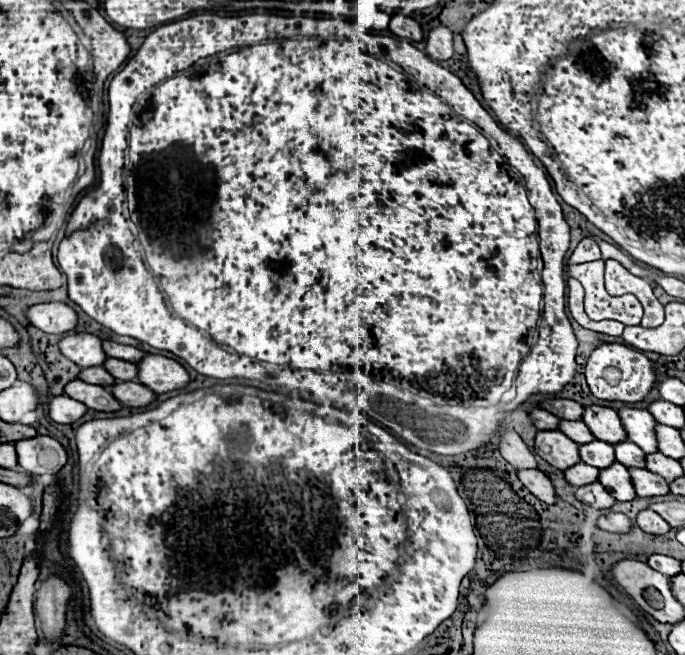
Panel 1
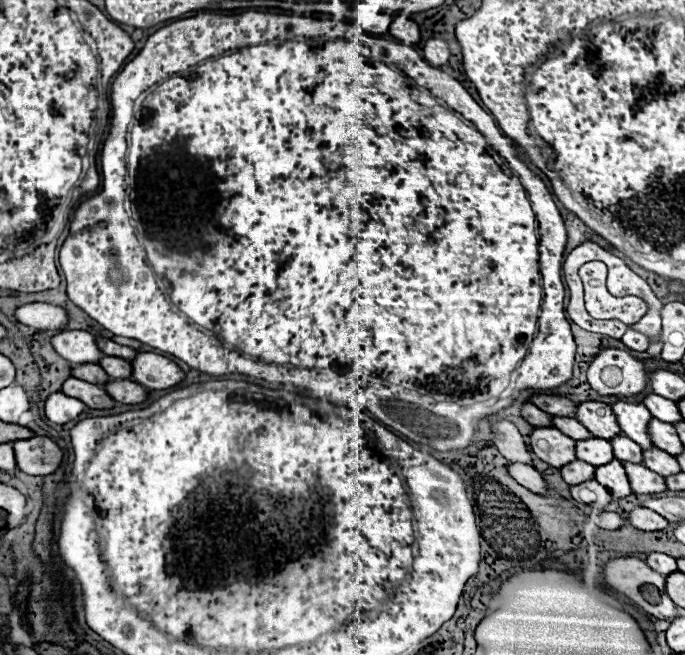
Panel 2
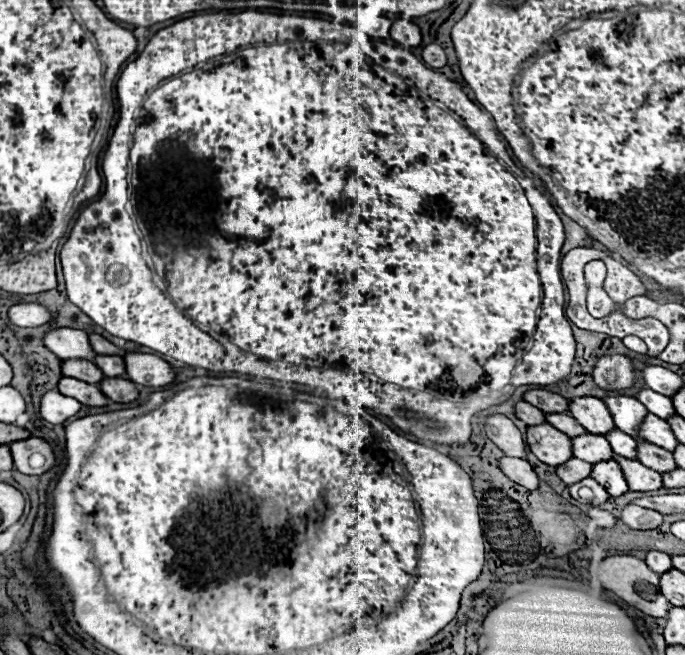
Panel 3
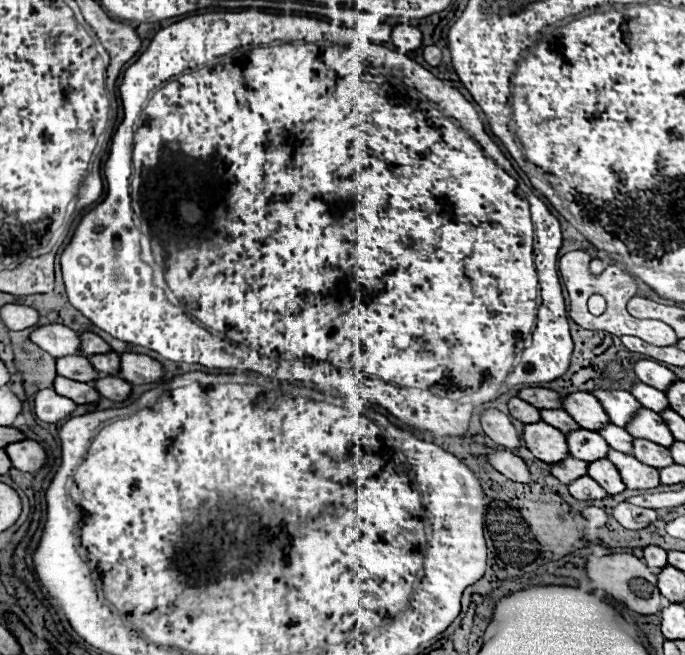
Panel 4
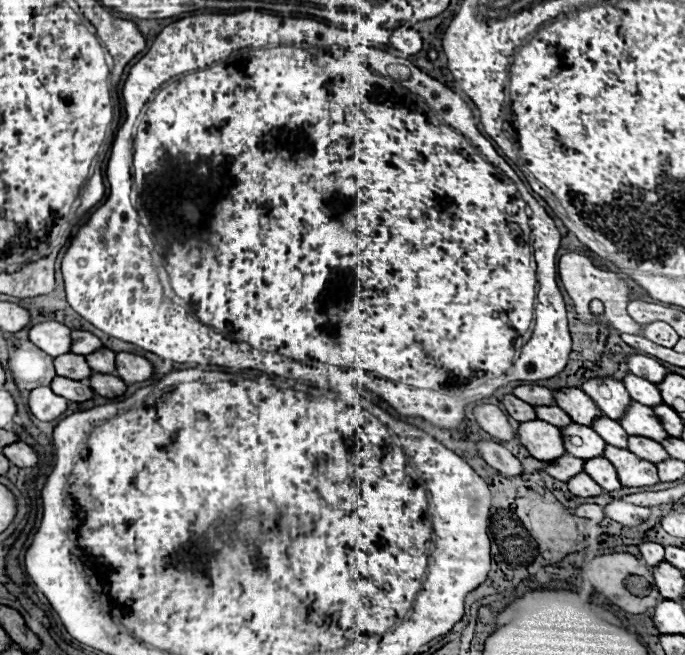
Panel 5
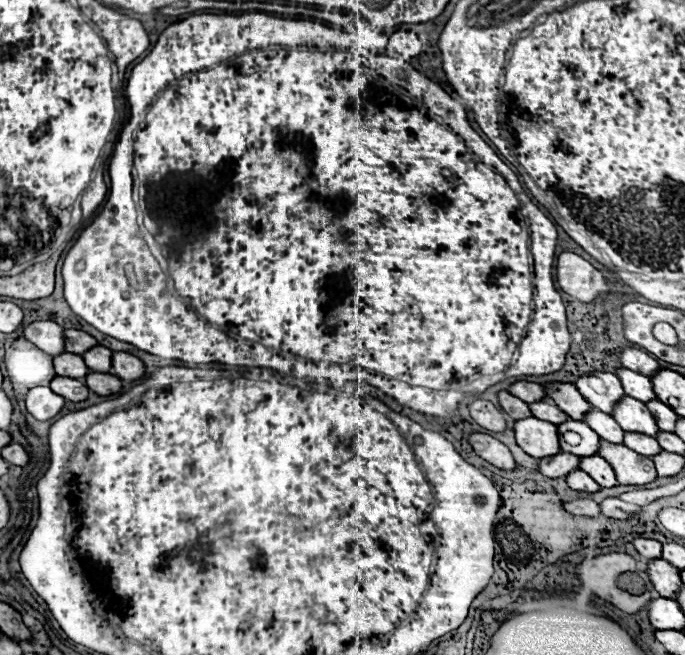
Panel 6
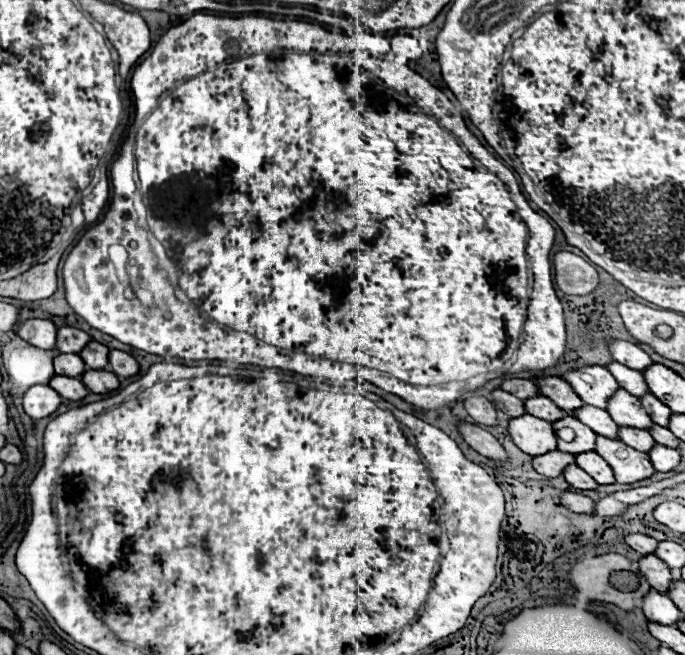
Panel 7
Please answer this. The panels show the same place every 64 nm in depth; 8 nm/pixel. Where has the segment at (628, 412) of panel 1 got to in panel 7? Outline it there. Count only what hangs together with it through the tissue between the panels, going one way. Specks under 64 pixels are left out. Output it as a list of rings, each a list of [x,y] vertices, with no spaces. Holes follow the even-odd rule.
[[[586,366],[580,370],[572,370],[564,376],[564,380],[586,404],[598,406],[602,410],[606,410],[608,400],[620,388],[616,378],[602,366]]]

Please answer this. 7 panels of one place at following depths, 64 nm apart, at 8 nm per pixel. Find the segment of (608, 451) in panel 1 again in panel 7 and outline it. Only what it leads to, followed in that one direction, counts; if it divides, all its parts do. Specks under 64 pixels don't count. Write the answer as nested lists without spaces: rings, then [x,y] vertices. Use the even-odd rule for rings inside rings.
[[[566,416],[562,420],[558,420],[556,424],[552,424],[554,430],[560,428],[572,428],[576,438],[574,442],[564,442],[562,438],[558,438],[558,450],[566,452],[566,454],[584,454],[584,452],[592,452],[596,446],[596,432],[590,430],[586,424],[582,424],[578,418],[574,416]]]

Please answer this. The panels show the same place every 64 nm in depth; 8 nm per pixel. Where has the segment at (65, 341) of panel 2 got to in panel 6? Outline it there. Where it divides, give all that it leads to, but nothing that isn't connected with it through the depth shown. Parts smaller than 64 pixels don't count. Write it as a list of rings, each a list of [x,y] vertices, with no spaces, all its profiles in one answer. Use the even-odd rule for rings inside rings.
[[[52,320],[32,322],[24,328],[24,336],[28,342],[36,344],[50,356],[60,356],[64,352],[64,328]]]

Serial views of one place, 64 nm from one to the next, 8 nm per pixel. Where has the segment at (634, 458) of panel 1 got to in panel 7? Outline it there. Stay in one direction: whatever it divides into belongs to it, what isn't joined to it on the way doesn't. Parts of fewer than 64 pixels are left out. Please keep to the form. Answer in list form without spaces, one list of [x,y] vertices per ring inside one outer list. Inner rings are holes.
[[[586,404],[586,406],[582,406],[582,410],[576,412],[576,418],[580,422],[584,422],[586,426],[590,426],[596,434],[618,440],[618,424],[610,418],[610,414],[606,410]]]

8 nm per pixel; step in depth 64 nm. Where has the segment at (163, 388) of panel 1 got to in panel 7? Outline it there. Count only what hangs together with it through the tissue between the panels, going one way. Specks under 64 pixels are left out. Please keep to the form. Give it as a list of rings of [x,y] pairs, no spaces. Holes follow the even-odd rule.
[[[110,350],[110,370],[120,378],[130,378],[130,376],[138,374],[140,366],[128,352]]]

